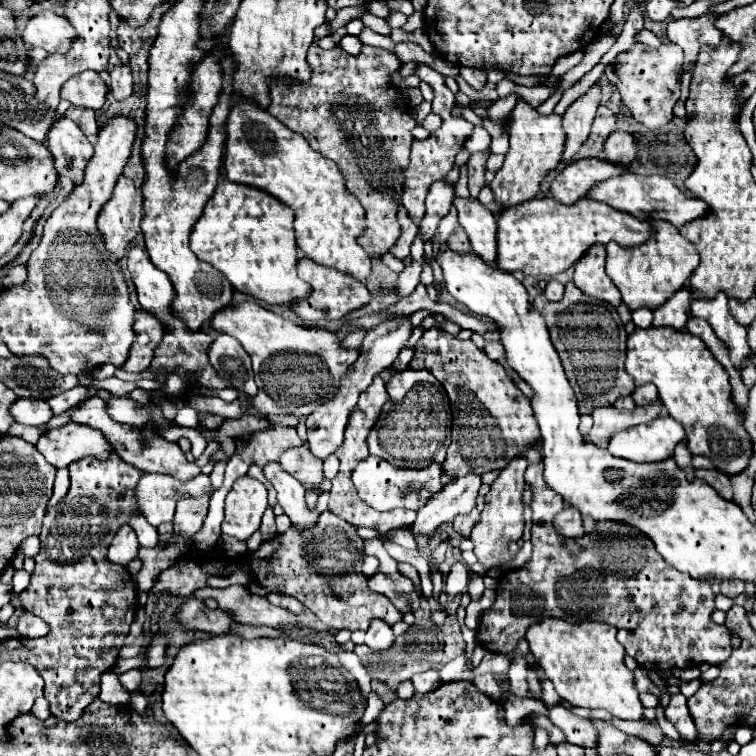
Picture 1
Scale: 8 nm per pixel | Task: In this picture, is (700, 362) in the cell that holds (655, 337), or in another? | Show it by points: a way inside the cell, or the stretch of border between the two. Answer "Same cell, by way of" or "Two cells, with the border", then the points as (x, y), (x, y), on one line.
Same cell, by way of (676, 351)

